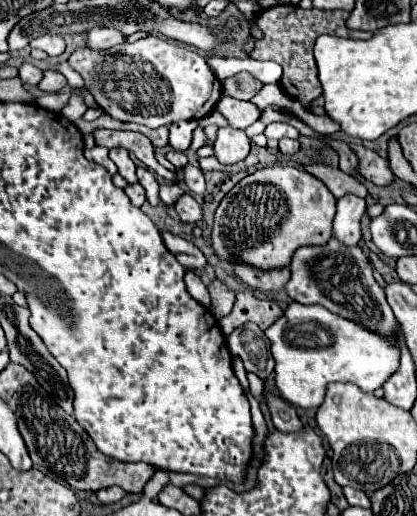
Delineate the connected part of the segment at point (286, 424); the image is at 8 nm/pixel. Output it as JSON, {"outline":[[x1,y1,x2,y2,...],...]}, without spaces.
{"outline":[[267,387,263,389,263,397,265,397,265,403,267,403,267,407,269,407,271,421,273,421,275,429,279,429,279,431,283,431,283,433,291,433,291,431,303,429,303,423,299,421,295,407,291,407,291,405,289,405,285,399,281,399,279,395,273,395]]}

